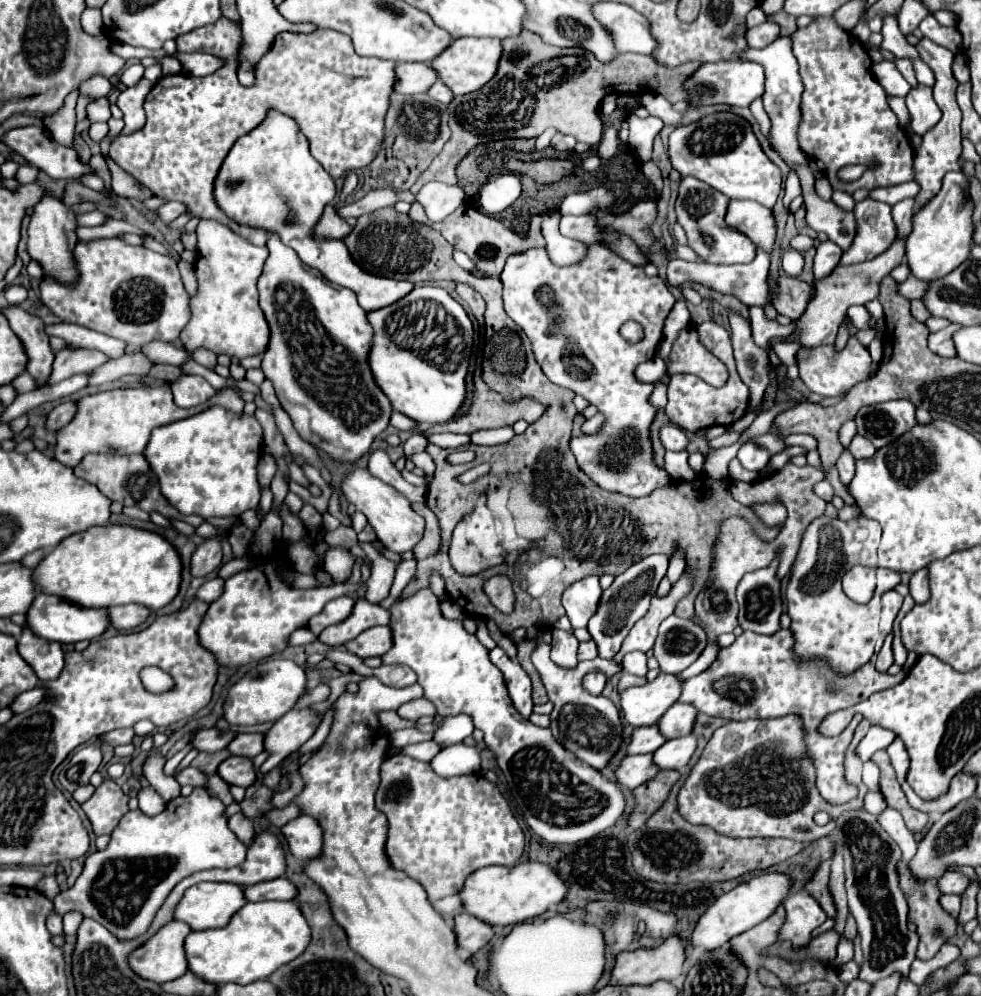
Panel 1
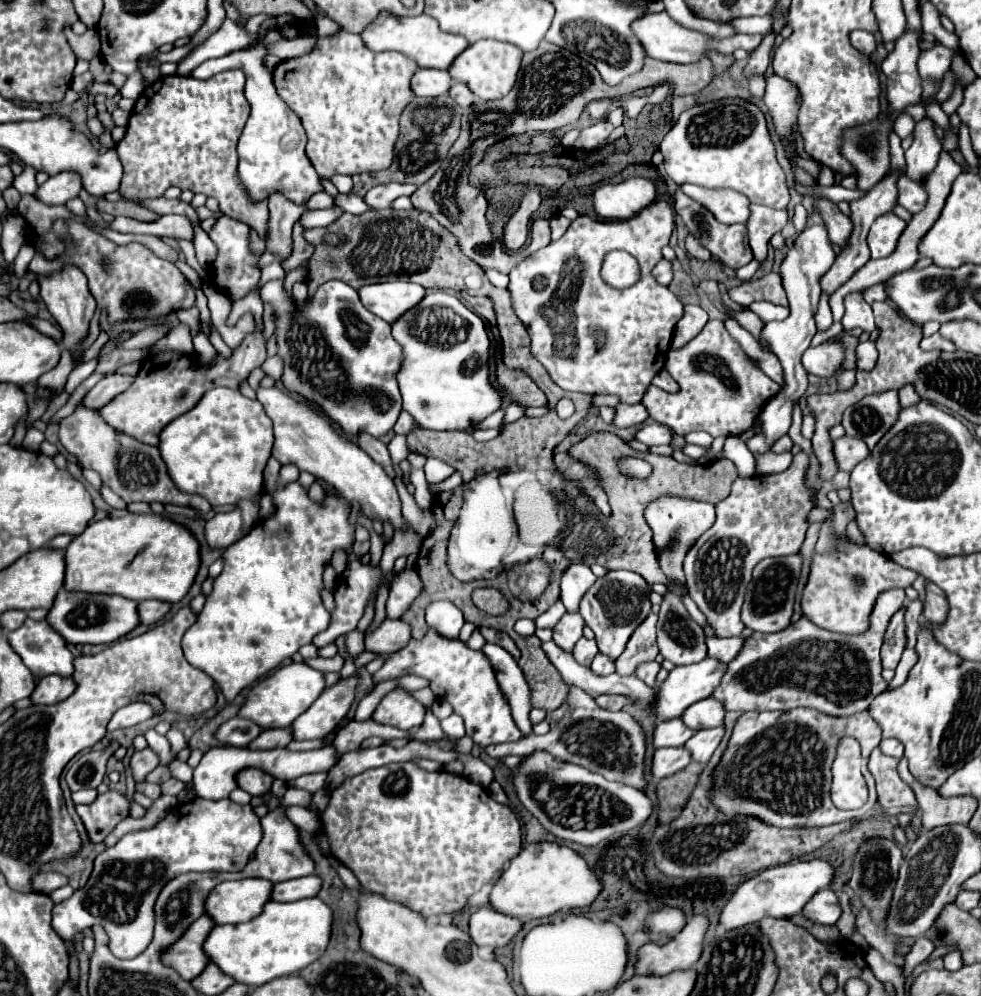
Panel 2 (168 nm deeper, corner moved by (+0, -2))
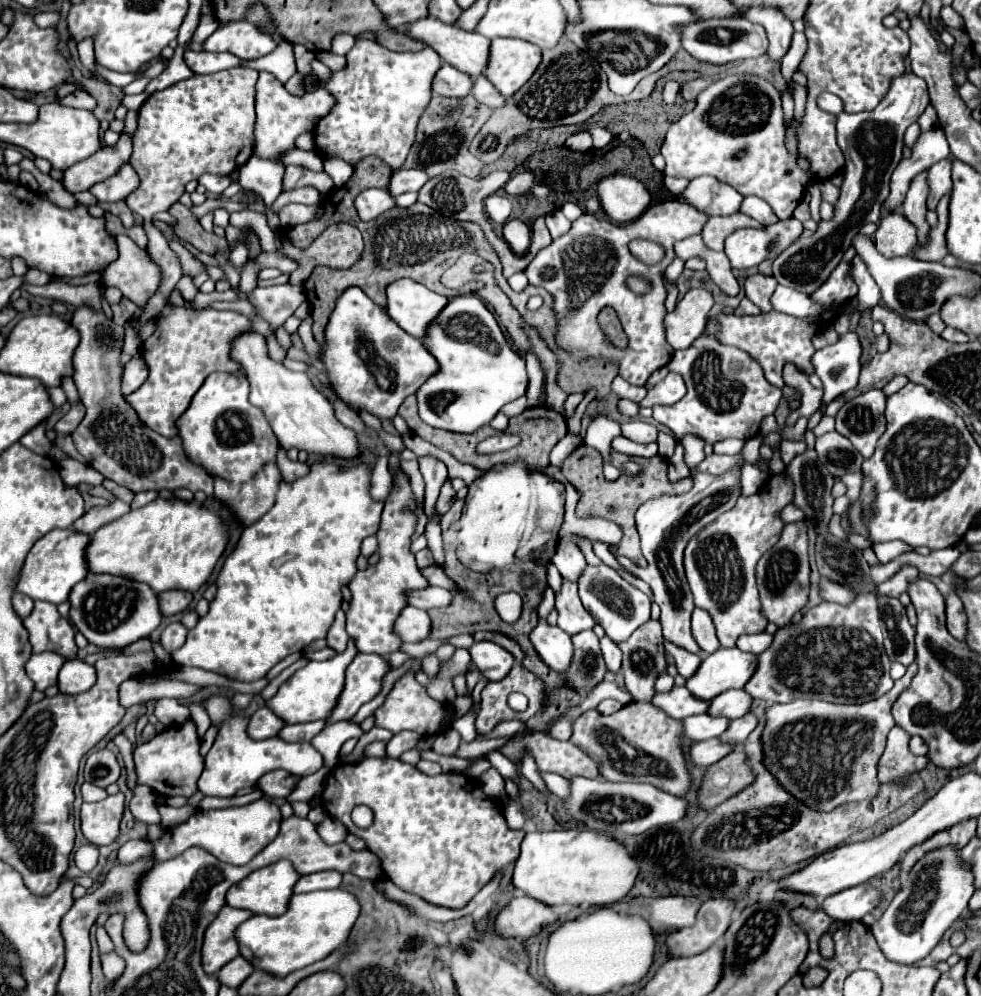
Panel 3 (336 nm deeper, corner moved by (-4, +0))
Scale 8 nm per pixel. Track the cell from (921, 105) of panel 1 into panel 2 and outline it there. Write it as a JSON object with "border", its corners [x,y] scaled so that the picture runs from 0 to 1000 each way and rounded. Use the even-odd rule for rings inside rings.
{"border":[[[941,119],[933,126],[933,142],[923,152],[923,164],[925,164],[925,178],[937,186],[941,186],[941,180],[953,170],[953,164],[959,156],[959,144],[955,142],[951,134],[949,119]]]}

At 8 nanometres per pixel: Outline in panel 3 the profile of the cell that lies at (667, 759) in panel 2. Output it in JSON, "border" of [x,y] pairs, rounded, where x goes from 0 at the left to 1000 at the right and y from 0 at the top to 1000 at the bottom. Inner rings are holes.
{"border":[[[735,742],[708,744],[702,748],[702,764],[706,770],[723,770],[743,754],[745,754],[745,748],[741,748]]]}

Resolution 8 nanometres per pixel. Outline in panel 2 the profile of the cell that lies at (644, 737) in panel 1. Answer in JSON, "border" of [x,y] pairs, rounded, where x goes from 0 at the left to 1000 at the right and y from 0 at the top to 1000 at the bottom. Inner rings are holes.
{"border":[[[694,720],[672,724],[666,736],[666,748],[668,752],[692,750],[692,748],[698,748],[700,742],[704,742],[704,738],[708,738],[708,732],[702,732]]]}

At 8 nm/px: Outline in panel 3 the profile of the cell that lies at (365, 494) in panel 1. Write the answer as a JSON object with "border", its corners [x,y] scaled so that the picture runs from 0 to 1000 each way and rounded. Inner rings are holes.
{"border":[[[250,334],[240,342],[238,360],[246,364],[252,381],[256,385],[256,399],[254,403],[260,409],[266,409],[276,431],[280,433],[284,447],[295,451],[305,451],[311,455],[321,457],[337,457],[350,463],[362,463],[368,459],[366,445],[358,431],[350,429],[348,423],[341,419],[341,411],[335,401],[323,393],[311,374],[299,374],[288,364],[280,364],[272,358],[272,344],[270,338],[264,334]]]}

